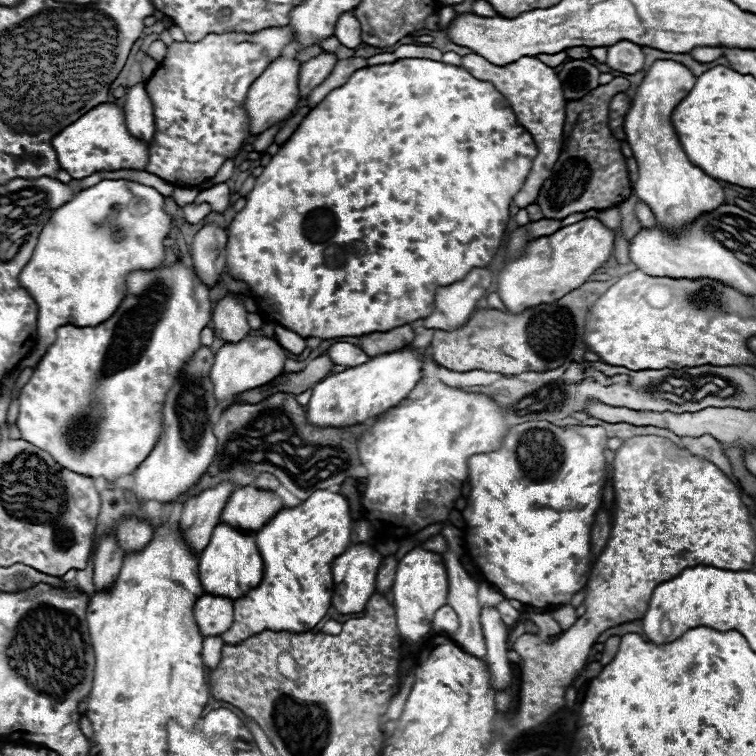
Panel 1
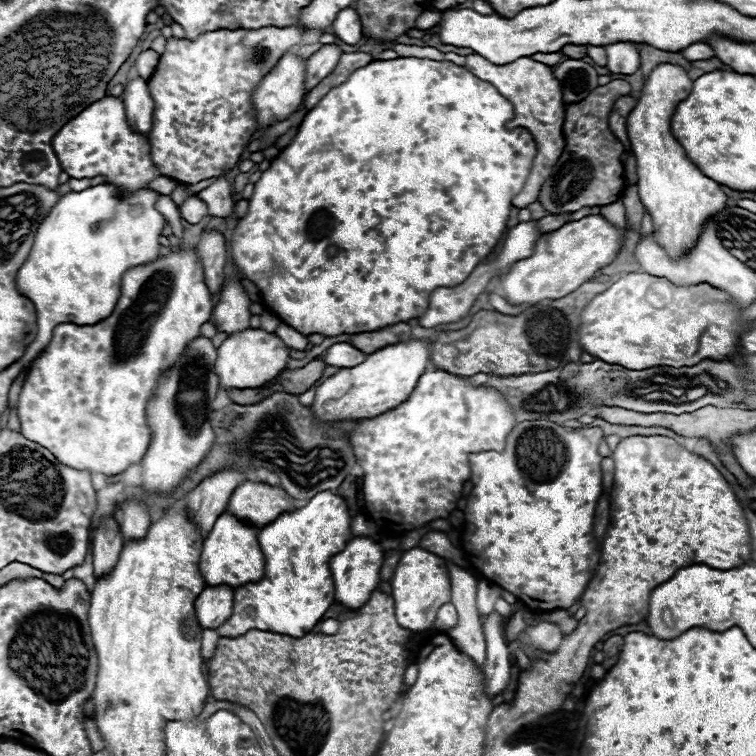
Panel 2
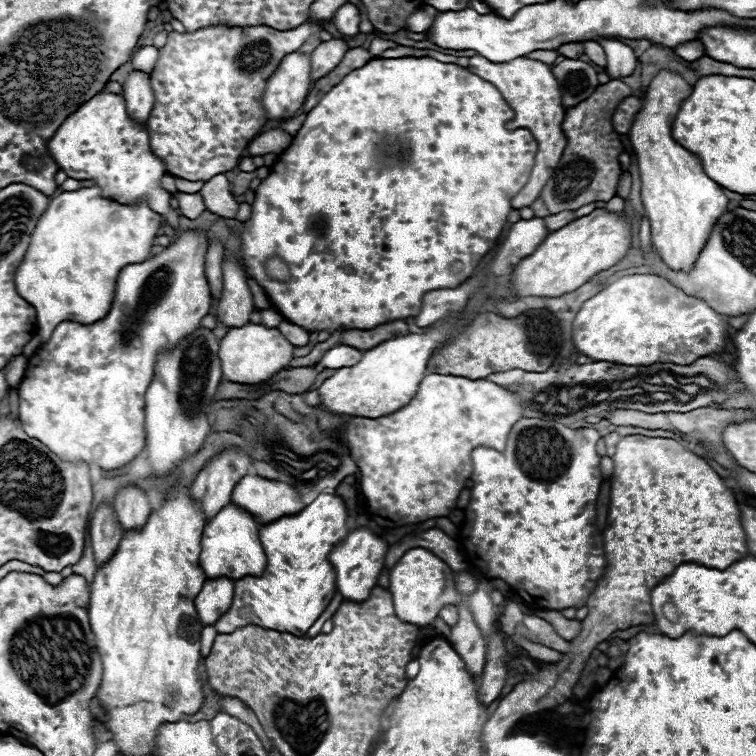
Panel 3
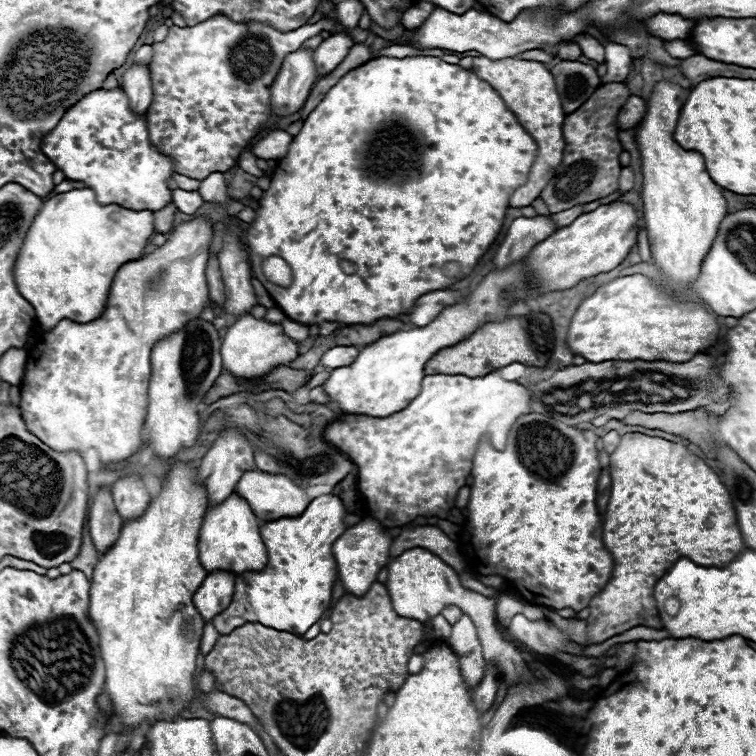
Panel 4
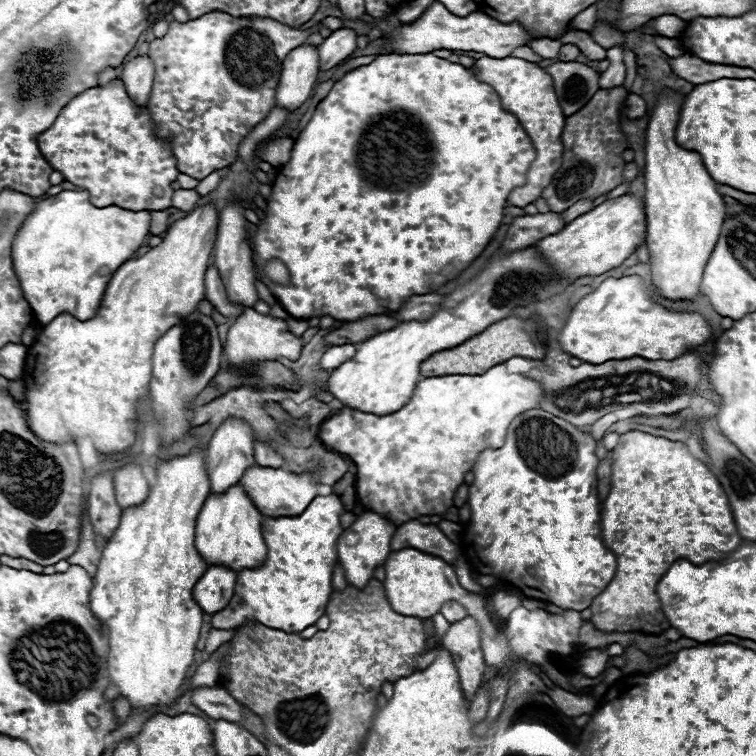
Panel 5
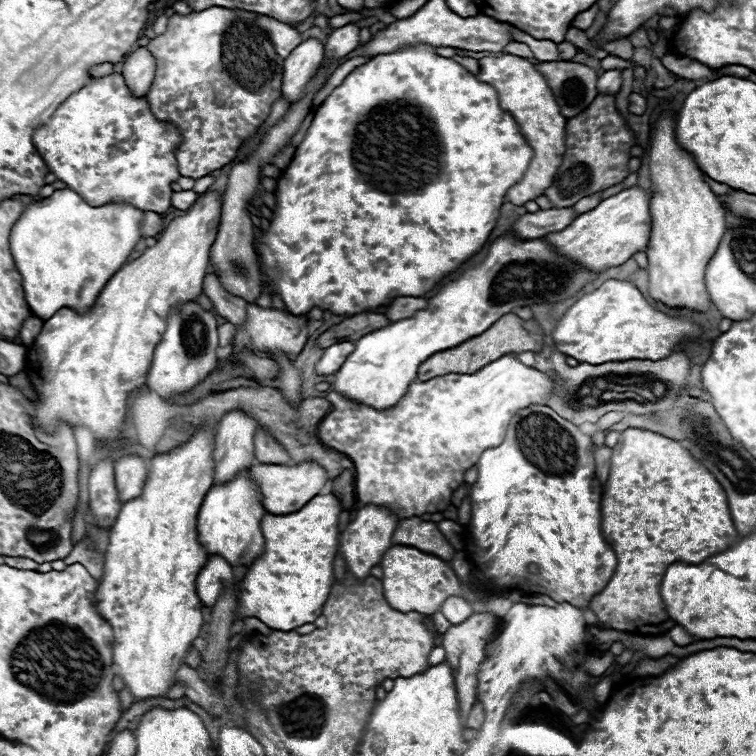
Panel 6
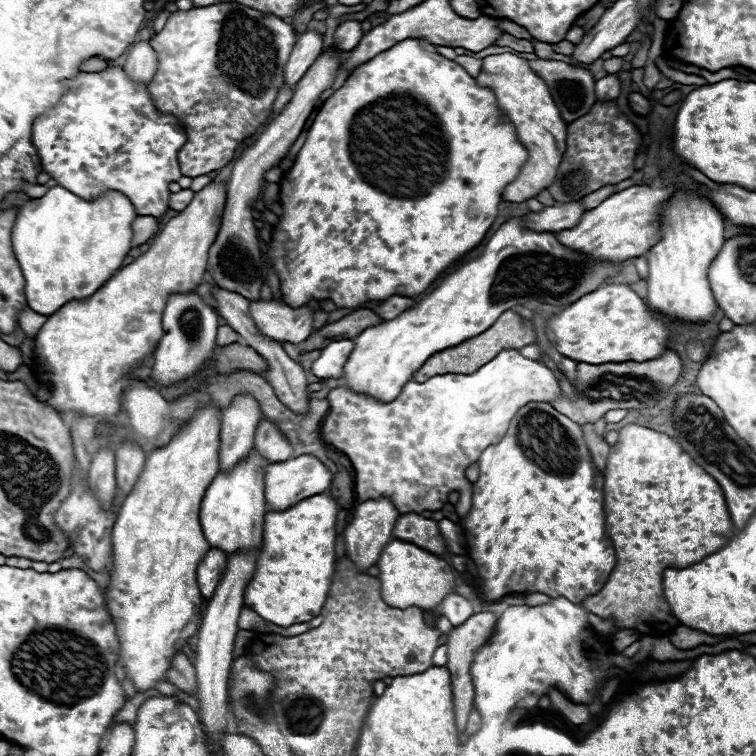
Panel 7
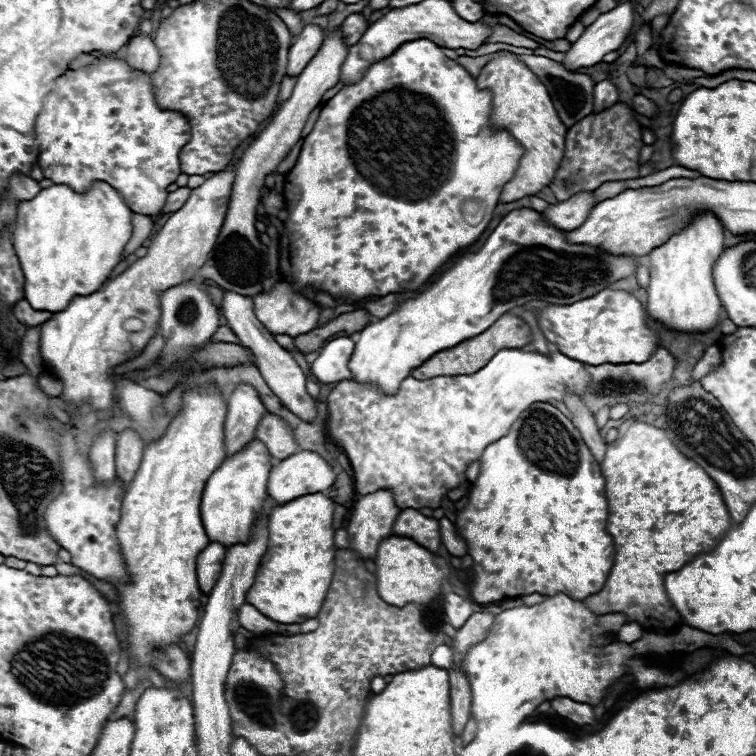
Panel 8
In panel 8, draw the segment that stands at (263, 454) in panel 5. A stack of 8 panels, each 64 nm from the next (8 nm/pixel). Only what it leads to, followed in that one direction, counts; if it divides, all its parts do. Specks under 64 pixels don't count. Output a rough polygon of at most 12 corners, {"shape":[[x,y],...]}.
{"shape":[[268,412],[256,428],[270,456],[288,458],[298,450],[286,422]]}

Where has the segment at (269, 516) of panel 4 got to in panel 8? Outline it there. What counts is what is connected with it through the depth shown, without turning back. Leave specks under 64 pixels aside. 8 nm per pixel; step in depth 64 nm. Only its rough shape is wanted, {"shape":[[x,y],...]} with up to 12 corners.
{"shape":[[302,450],[272,466],[276,504],[328,490],[334,468]]}

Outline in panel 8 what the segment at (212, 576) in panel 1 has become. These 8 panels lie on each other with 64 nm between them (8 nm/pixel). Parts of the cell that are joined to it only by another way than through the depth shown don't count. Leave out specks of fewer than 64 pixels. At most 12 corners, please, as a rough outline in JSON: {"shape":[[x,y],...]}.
{"shape":[[260,440],[208,478],[208,540],[246,544],[262,512],[272,456]]}

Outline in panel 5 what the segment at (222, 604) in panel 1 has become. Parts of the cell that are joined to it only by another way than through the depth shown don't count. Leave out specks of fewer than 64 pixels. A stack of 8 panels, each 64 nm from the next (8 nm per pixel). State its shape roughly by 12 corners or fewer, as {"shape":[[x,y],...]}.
{"shape":[[208,566],[194,600],[216,614],[232,600],[236,572]]}

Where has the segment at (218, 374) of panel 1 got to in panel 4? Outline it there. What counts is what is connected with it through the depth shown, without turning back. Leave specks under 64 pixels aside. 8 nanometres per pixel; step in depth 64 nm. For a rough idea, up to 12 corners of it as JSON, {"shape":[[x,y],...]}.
{"shape":[[246,314],[224,334],[230,376],[256,380],[298,358],[280,324]]}

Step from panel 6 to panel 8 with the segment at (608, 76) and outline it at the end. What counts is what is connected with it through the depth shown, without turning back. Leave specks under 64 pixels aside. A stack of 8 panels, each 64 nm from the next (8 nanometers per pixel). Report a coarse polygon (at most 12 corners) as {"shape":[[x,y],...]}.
{"shape":[[610,80],[596,84],[594,112],[618,102],[618,90]]}

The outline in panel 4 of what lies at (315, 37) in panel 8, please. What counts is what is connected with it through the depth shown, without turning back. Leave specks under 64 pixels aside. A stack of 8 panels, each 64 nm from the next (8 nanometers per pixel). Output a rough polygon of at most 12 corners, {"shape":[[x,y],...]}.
{"shape":[[312,50],[290,52],[270,96],[272,114],[304,106],[318,76]]}

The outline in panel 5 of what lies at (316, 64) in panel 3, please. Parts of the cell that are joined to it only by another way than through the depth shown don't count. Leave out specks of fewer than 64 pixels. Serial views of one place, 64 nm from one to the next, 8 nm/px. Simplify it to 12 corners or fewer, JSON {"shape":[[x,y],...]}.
{"shape":[[350,28],[334,30],[320,46],[320,70],[330,70],[356,50]]}

